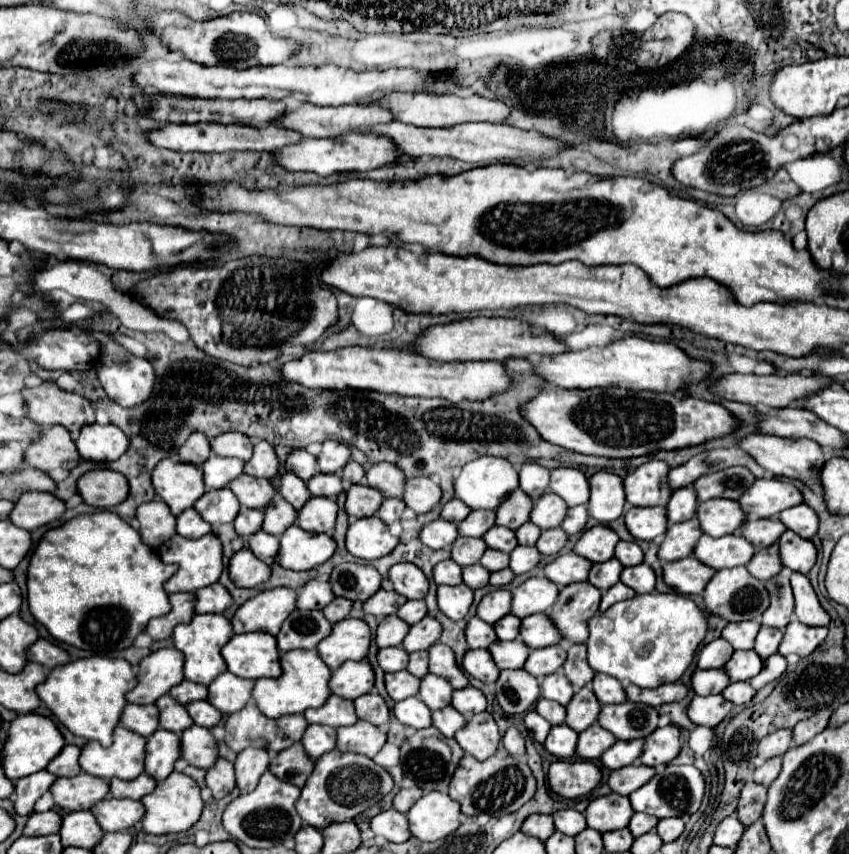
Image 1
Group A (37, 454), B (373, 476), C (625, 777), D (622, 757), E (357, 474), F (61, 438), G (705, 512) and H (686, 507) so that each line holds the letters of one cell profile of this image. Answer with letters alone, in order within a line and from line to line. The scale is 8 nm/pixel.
A F
B
C
D
E
G
H

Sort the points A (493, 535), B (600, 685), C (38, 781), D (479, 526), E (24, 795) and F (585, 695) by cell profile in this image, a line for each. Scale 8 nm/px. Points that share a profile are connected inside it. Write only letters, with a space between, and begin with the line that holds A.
A
B
C E
D
F

